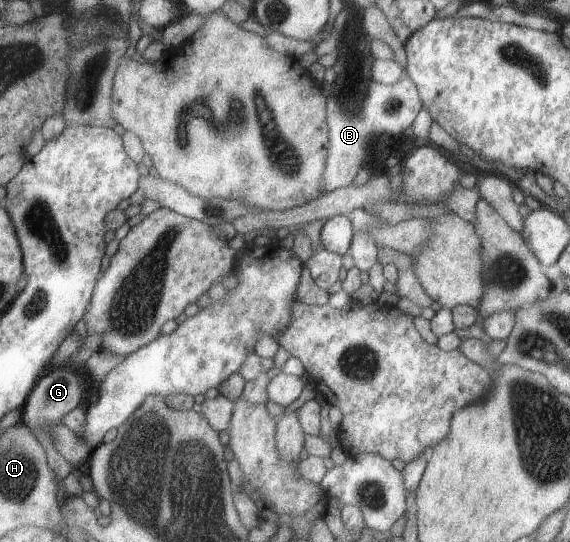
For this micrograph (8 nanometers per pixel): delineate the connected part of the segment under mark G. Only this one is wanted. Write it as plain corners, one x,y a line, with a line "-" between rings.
63,366
58,368
51,367
35,385
32,393
28,396
27,402
23,407
23,423
30,428
30,431
36,435
40,445
46,450
47,462
53,468
59,479
59,492
57,495
61,508
66,505
71,498
66,495
64,480
69,473
74,470
73,467
56,450
53,442
53,427
63,423
63,417
70,413
74,408
82,405
82,394
84,394
84,380
80,378
80,373

